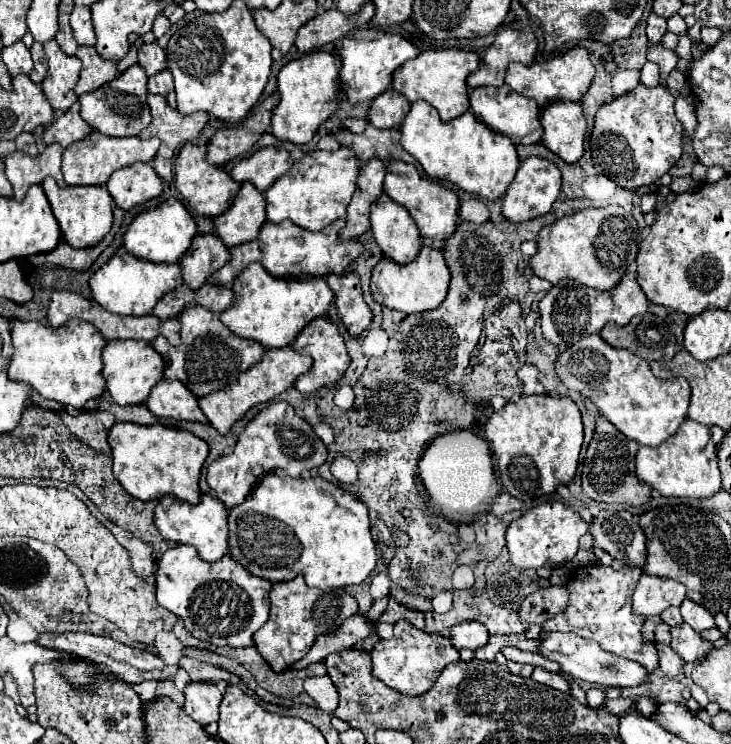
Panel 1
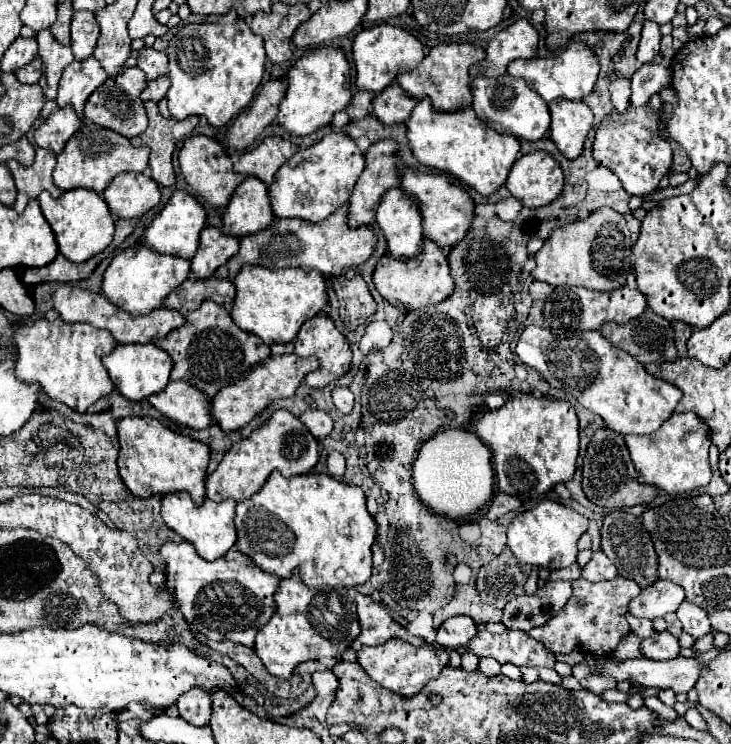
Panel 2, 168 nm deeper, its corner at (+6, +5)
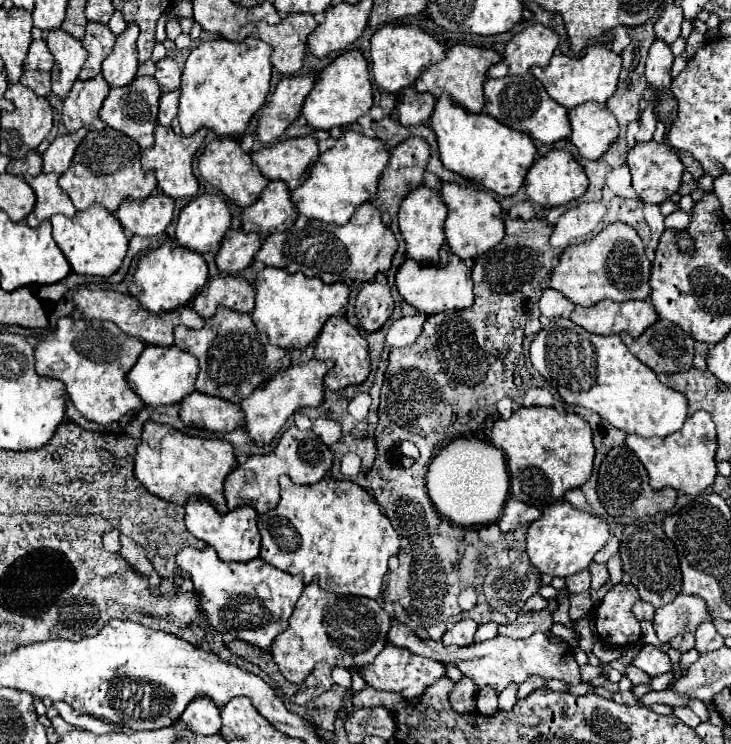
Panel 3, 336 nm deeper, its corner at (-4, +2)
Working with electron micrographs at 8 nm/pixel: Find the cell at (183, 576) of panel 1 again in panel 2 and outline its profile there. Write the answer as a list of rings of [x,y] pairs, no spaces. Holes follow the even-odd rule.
[[[166,542],[160,554],[168,564],[166,584],[192,630],[212,640],[232,640],[254,646],[258,630],[276,612],[274,594],[280,586],[278,576],[258,570],[258,566],[238,550],[230,550],[226,556],[208,562],[198,556],[190,542]]]

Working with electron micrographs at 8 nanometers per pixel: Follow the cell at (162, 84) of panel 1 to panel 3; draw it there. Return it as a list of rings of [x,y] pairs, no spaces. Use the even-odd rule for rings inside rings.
[[[168,91],[160,97],[160,111],[158,111],[158,121],[160,125],[170,125],[172,119],[176,117],[178,111],[178,91]]]

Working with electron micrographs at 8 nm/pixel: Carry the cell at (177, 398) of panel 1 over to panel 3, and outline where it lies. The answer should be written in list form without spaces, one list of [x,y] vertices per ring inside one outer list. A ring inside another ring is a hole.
[[[192,391],[184,397],[180,403],[180,419],[186,425],[222,433],[228,433],[244,423],[244,415],[238,405],[200,391]]]

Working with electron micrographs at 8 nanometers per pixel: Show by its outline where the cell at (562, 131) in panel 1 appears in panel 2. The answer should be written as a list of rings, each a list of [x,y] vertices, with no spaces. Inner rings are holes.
[[[558,100],[548,106],[552,116],[550,140],[568,160],[578,158],[594,122],[592,110],[580,100]]]

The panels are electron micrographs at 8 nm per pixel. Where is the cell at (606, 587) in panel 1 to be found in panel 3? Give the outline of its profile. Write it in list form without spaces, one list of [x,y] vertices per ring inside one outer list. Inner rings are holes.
[[[618,583],[614,585],[602,605],[594,613],[596,633],[610,647],[624,647],[628,643],[638,643],[642,631],[640,621],[634,617],[632,607],[640,599],[636,587]]]

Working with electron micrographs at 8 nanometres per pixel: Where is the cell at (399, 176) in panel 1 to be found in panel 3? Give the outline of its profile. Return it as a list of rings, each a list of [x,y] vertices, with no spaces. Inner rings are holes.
[[[442,183],[438,189],[444,205],[448,207],[448,217],[444,223],[444,235],[446,245],[452,249],[452,253],[460,255],[462,259],[474,259],[488,249],[492,249],[496,243],[504,237],[504,215],[500,221],[500,205],[494,199],[492,193],[476,189],[476,187],[462,187],[458,183]]]

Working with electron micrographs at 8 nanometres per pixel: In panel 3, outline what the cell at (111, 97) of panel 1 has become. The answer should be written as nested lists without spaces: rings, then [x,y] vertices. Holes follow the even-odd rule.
[[[136,77],[130,85],[124,85],[120,89],[110,89],[110,95],[106,97],[100,119],[110,125],[116,131],[122,131],[124,135],[132,137],[142,149],[148,149],[154,145],[154,125],[158,115],[158,99],[160,99],[160,87],[154,77]]]

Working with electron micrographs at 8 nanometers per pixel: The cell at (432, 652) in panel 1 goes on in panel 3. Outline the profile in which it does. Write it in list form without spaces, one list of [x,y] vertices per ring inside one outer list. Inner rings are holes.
[[[386,645],[384,651],[376,655],[376,661],[370,665],[360,667],[362,679],[380,691],[394,691],[400,693],[404,699],[414,699],[424,693],[424,689],[432,683],[436,683],[440,677],[446,675],[446,665],[440,665],[440,661],[432,661],[420,655],[414,655],[408,649],[398,649],[394,645]]]

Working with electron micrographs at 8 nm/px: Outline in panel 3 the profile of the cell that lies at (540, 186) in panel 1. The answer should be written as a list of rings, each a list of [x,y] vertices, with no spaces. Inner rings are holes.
[[[552,149],[550,153],[534,161],[534,165],[530,167],[530,173],[526,175],[524,185],[526,185],[526,193],[530,201],[542,205],[544,209],[552,209],[552,207],[566,205],[574,199],[580,199],[588,187],[588,177],[584,175],[582,167],[576,163],[576,159],[568,151]]]

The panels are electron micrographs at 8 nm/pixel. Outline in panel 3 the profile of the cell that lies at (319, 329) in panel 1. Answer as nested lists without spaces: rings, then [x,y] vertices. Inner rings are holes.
[[[342,315],[330,317],[324,323],[324,329],[320,331],[320,337],[314,343],[314,357],[316,359],[334,359],[334,367],[326,373],[324,385],[332,391],[344,389],[348,385],[360,385],[368,373],[370,373],[370,359],[368,359],[368,343],[358,333],[356,327],[348,325],[348,321]]]

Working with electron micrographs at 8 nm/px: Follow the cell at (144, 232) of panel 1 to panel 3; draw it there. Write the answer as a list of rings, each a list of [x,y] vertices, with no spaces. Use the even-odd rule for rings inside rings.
[[[196,195],[180,209],[176,223],[176,243],[196,253],[216,253],[230,227],[230,211],[222,197]]]

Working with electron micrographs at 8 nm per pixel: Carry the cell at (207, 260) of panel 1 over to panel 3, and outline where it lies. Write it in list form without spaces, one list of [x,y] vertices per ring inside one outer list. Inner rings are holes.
[[[230,229],[224,235],[224,241],[216,253],[216,267],[222,273],[238,273],[246,269],[256,251],[260,249],[260,235],[256,233],[244,233],[244,231],[234,231]]]

